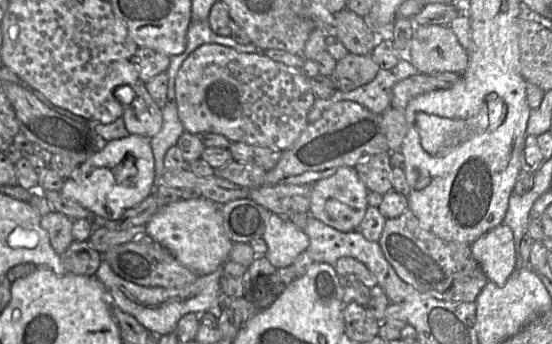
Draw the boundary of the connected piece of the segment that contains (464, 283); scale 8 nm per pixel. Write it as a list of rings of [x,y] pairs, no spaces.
[[[409,208],[399,217],[386,220],[382,235],[377,242],[386,260],[405,283],[413,286],[420,293],[438,300],[476,302],[477,297],[488,281],[479,263],[473,257],[469,245],[448,242],[426,231]]]

